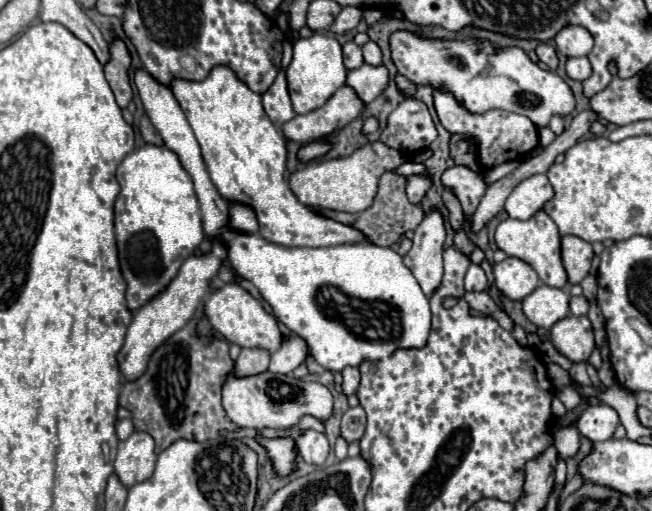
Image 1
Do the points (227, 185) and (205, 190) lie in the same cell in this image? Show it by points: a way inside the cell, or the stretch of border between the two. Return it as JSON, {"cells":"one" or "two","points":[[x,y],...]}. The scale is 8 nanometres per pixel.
{"cells":"two","points":[[184,114],[186,114],[186,118],[198,139],[208,174],[214,186],[222,195],[222,198],[229,203]]}

